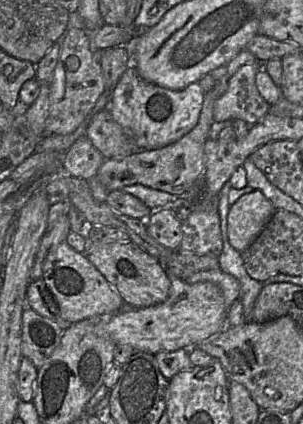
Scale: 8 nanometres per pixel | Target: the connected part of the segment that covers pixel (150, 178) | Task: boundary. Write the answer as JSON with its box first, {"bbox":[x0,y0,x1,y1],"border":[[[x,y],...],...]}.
{"bbox":[96,49,256,197],"border":[[[243,49],[227,65],[227,73],[217,80],[216,86],[204,94],[202,109],[196,126],[184,137],[161,149],[138,150],[122,160],[105,160],[96,175],[98,181],[108,191],[120,191],[131,185],[142,185],[151,189],[166,192],[180,197],[188,190],[194,181],[205,171],[204,145],[209,139],[209,130],[214,123],[213,106],[215,101],[225,92],[227,80],[244,64],[255,63],[256,57]]]}

